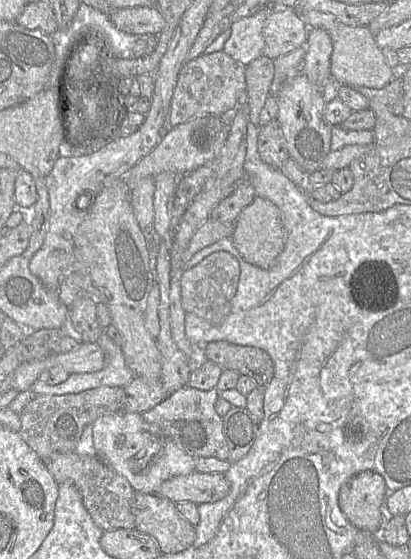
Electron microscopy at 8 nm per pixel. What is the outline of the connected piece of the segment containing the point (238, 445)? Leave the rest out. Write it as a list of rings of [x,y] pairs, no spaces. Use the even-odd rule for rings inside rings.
[[[234,406],[222,417],[222,421],[229,450],[227,460],[233,464],[242,459],[254,444],[259,423],[246,407]]]

